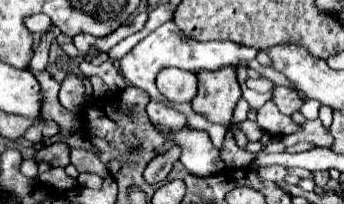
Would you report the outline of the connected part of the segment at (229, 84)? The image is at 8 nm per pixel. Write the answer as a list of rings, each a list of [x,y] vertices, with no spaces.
[[[202,70],[198,76],[198,94],[192,100],[192,110],[206,120],[228,128],[232,124],[234,108],[240,100],[240,84],[236,80],[236,70]]]

